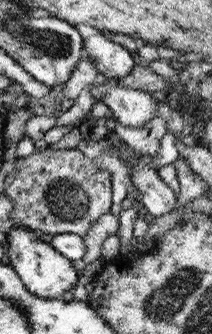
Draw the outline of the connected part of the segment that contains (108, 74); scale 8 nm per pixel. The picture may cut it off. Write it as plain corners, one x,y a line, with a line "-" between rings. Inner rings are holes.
100,32
82,39
84,52
99,77
121,79
133,69
133,55
124,47
110,42

